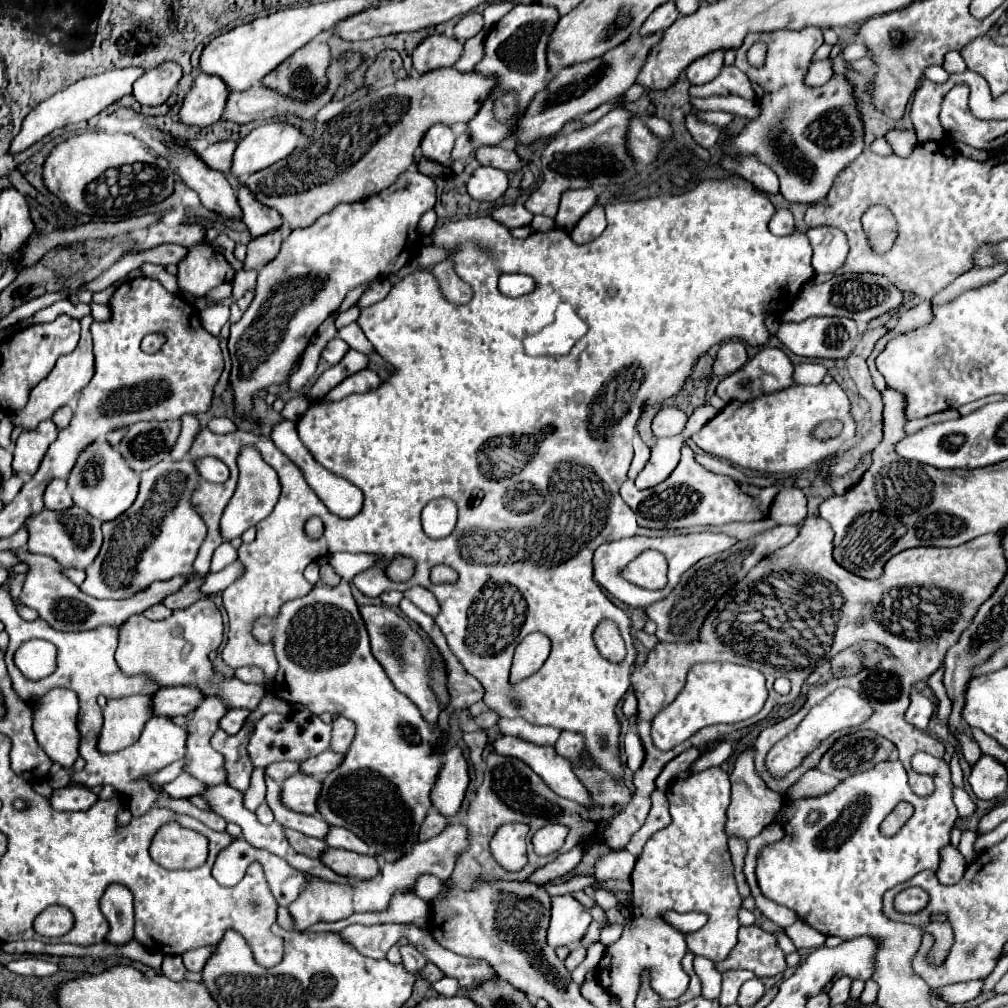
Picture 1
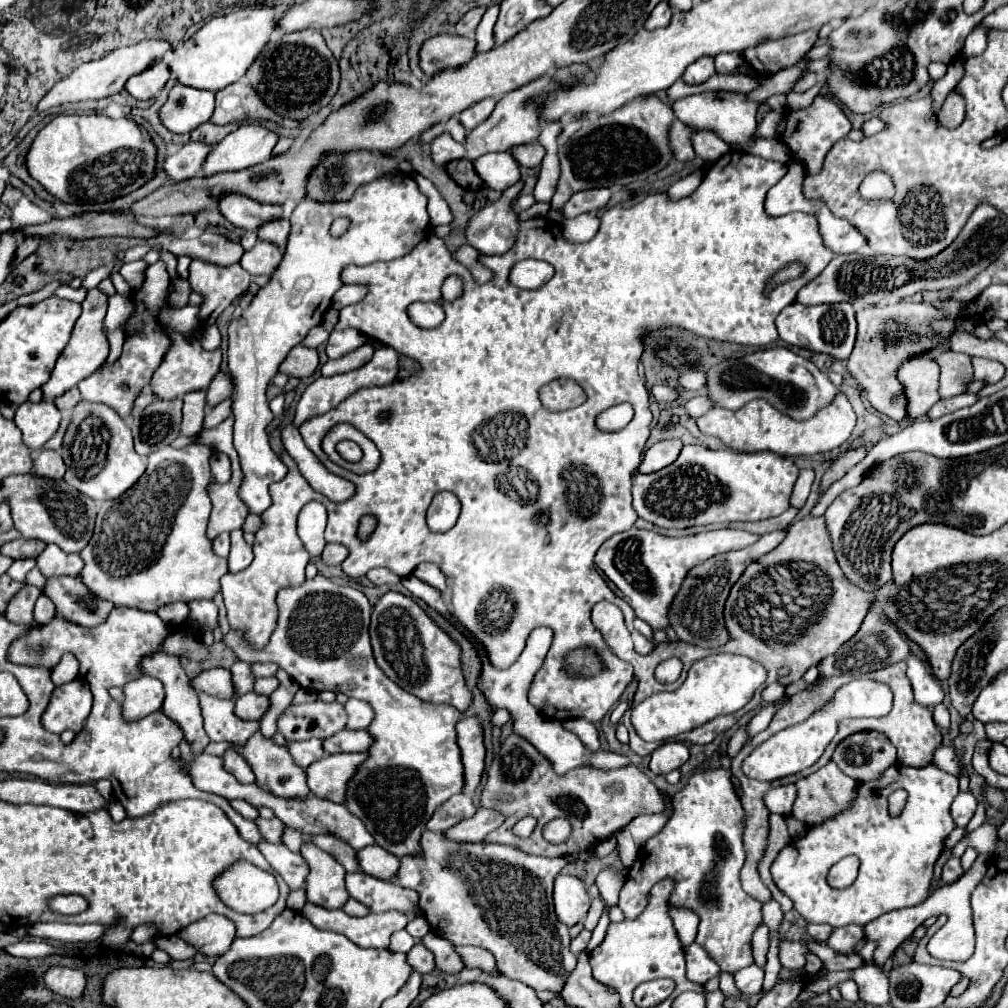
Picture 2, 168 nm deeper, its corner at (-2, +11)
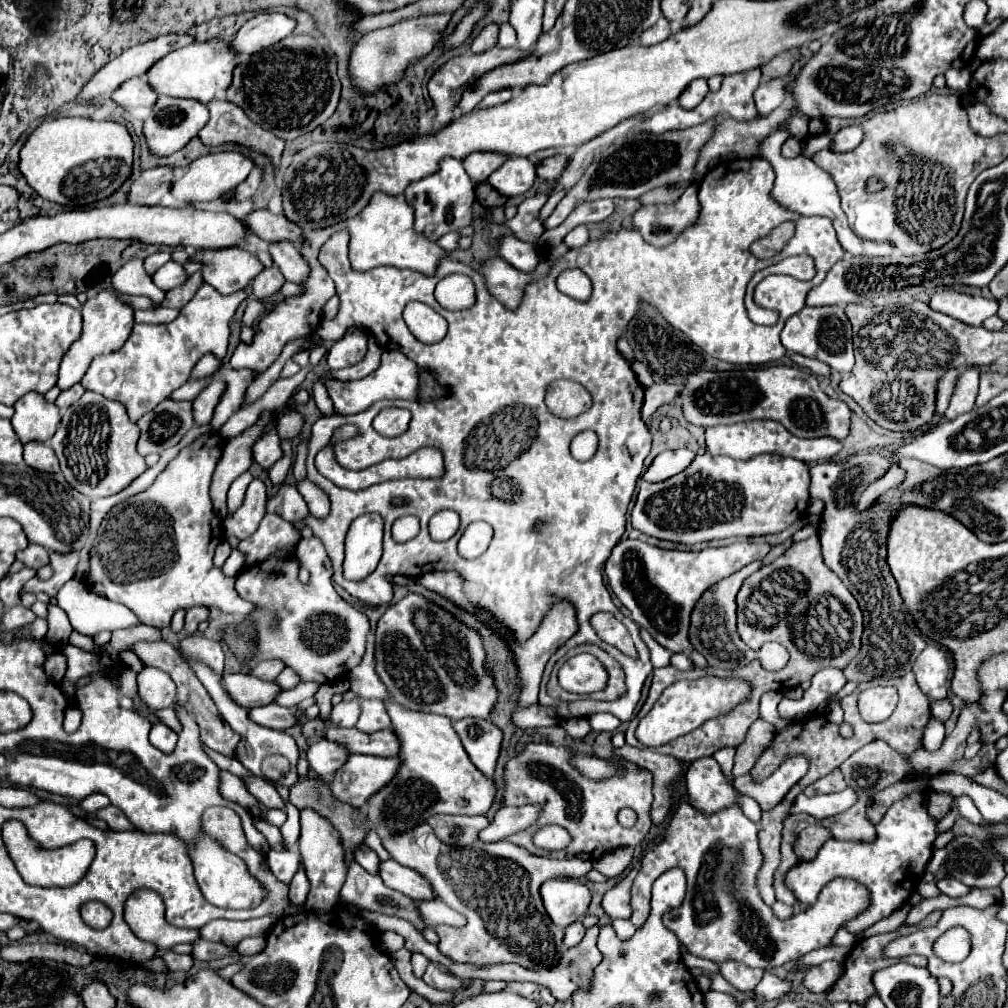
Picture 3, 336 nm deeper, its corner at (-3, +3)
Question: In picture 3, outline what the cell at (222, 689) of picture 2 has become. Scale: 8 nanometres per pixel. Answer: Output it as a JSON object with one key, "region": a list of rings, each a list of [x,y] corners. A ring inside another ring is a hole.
{"region":[[[225,674],[223,684],[231,698],[243,708],[255,708],[275,702],[275,696],[281,692],[277,682],[259,680],[253,674]]]}

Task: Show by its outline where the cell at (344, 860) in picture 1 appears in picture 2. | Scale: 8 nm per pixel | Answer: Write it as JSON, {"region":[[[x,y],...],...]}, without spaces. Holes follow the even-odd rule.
{"region":[[[378,844],[358,850],[356,856],[358,856],[358,864],[360,864],[362,872],[366,872],[374,878],[382,878],[382,880],[388,880],[390,876],[394,876],[400,866],[398,858],[390,852],[386,852],[384,848],[378,848]]]}

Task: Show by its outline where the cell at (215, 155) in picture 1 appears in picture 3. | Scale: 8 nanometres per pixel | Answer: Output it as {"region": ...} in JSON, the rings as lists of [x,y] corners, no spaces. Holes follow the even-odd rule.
{"region":[[[153,168],[139,174],[131,180],[131,190],[127,192],[127,202],[141,206],[155,206],[163,194],[169,192],[173,180],[173,168]]]}

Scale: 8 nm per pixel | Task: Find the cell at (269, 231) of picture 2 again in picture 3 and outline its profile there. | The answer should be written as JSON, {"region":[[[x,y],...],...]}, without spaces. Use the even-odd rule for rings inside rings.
{"region":[[[273,242],[269,244],[269,252],[273,262],[279,266],[281,274],[289,282],[301,284],[301,280],[307,280],[309,276],[309,264],[303,260],[299,248],[295,248],[293,242]]]}

